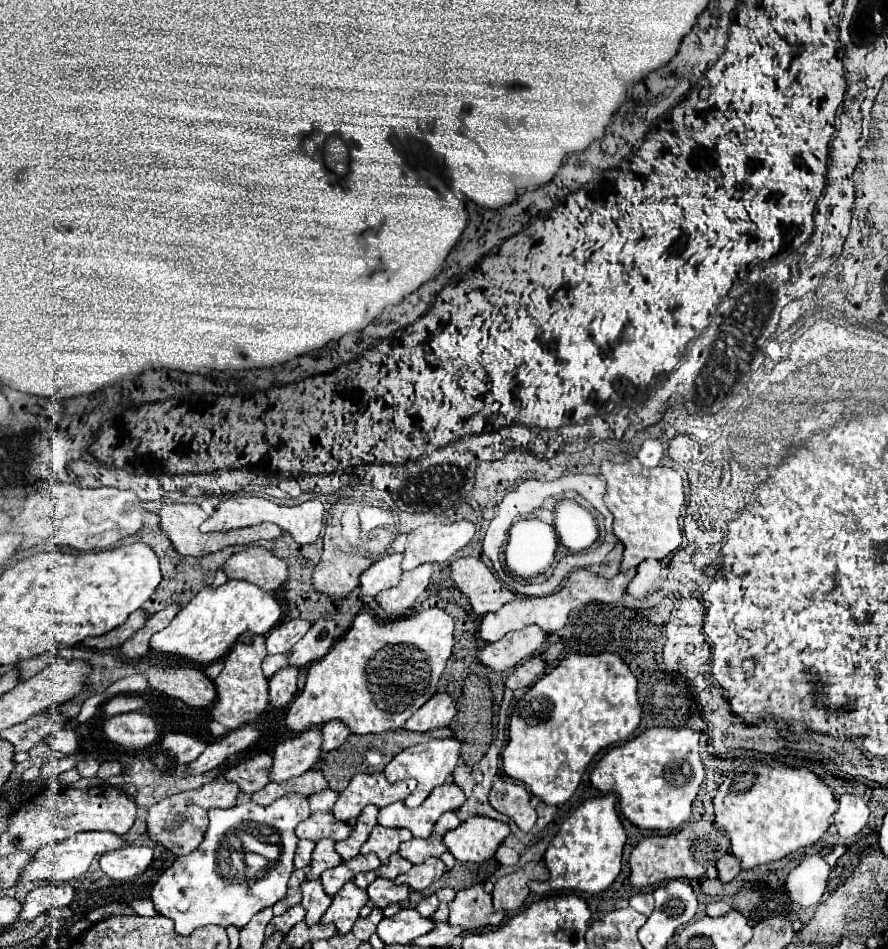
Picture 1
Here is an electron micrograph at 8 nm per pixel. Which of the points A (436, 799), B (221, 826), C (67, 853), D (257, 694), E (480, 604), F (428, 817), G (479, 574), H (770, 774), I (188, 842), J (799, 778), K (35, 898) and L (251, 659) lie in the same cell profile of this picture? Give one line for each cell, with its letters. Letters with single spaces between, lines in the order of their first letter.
A F
B
C
D L
E G
H J
I
K

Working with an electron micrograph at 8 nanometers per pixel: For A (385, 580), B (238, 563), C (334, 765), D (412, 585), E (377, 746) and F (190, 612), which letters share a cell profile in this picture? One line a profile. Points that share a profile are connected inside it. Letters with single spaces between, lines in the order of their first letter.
A
B
C E
D
F

